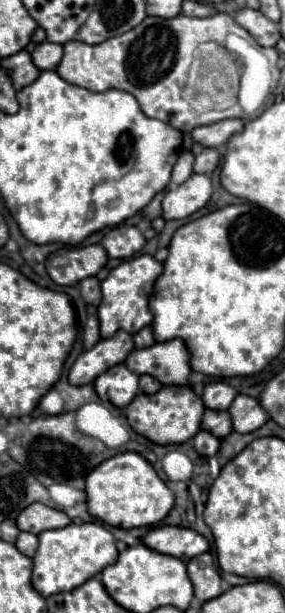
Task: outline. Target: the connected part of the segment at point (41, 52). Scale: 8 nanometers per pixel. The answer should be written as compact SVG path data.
M39 43L35 47L35 51L31 53L33 57L33 63L41 69L41 71L47 71L47 69L55 69L59 63L61 63L61 57L63 57L63 45L57 45L57 43Z

